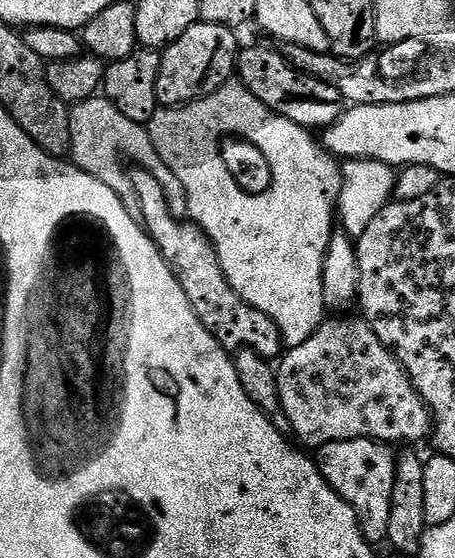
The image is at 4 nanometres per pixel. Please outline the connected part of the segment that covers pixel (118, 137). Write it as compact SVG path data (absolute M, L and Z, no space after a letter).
M96 94L90 100L83 100L79 104L74 105L70 109L71 114L71 151L70 159L78 164L80 168L87 172L96 174L102 173L102 168L107 168L119 155L128 156L132 161L132 165L138 166L144 172L152 173L157 183L165 190L165 198L169 202L172 210L183 210L187 206L187 195L181 186L181 182L177 178L177 174L173 174L165 166L165 162L160 158L159 151L153 146L150 131L144 125L133 122L129 118L125 118L125 114L121 114L121 110L117 110L117 106L113 106L102 95Z

